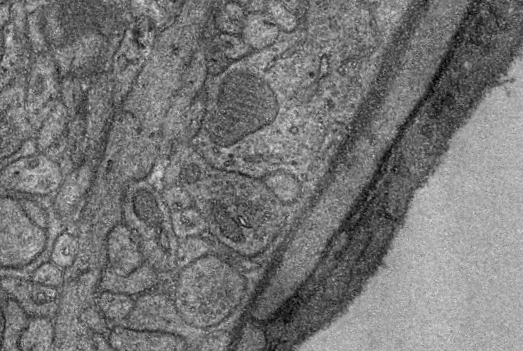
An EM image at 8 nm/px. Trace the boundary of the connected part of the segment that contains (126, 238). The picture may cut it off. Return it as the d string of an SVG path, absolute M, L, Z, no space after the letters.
M124 222L110 231L107 254L109 266L122 275L130 274L144 262L136 237Z

